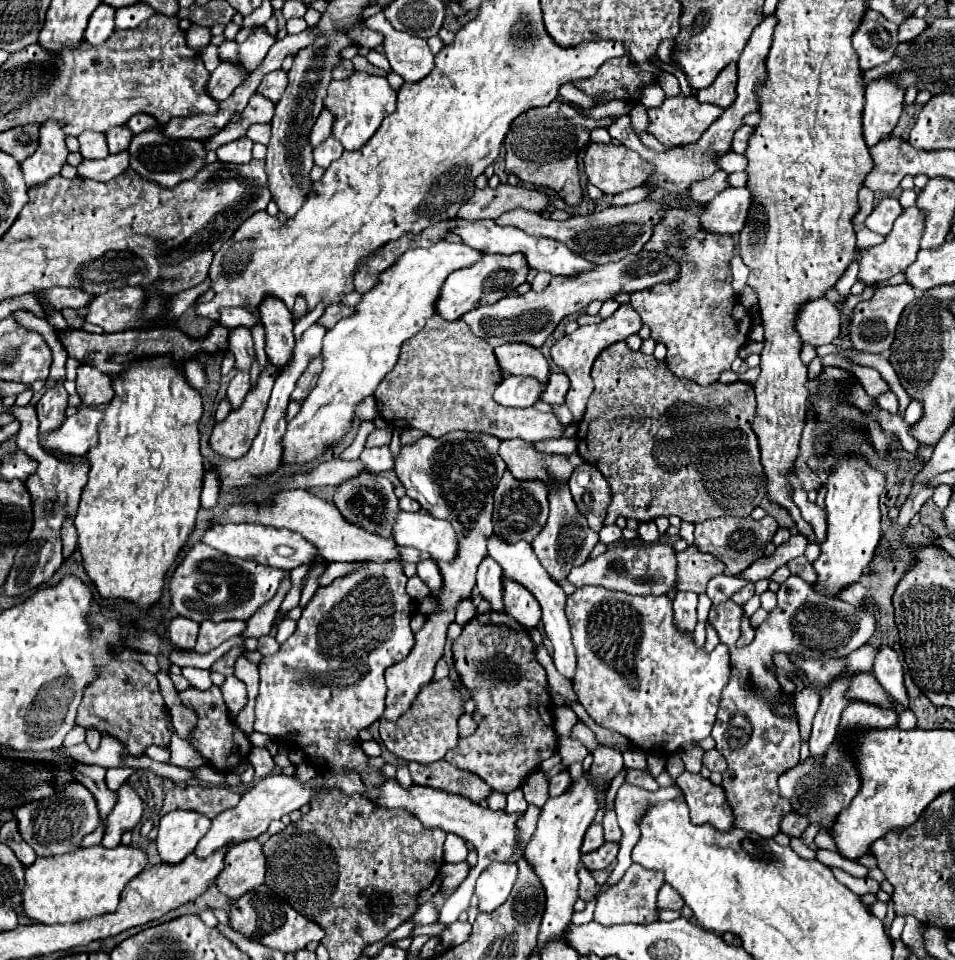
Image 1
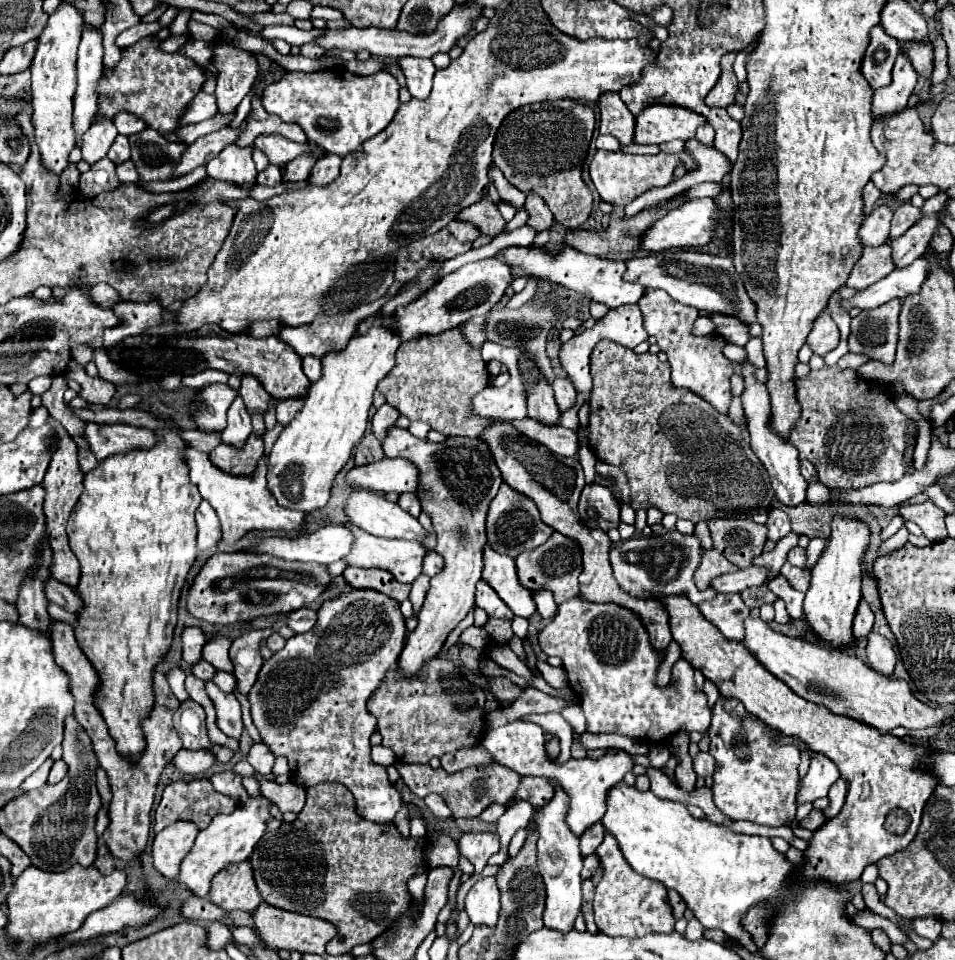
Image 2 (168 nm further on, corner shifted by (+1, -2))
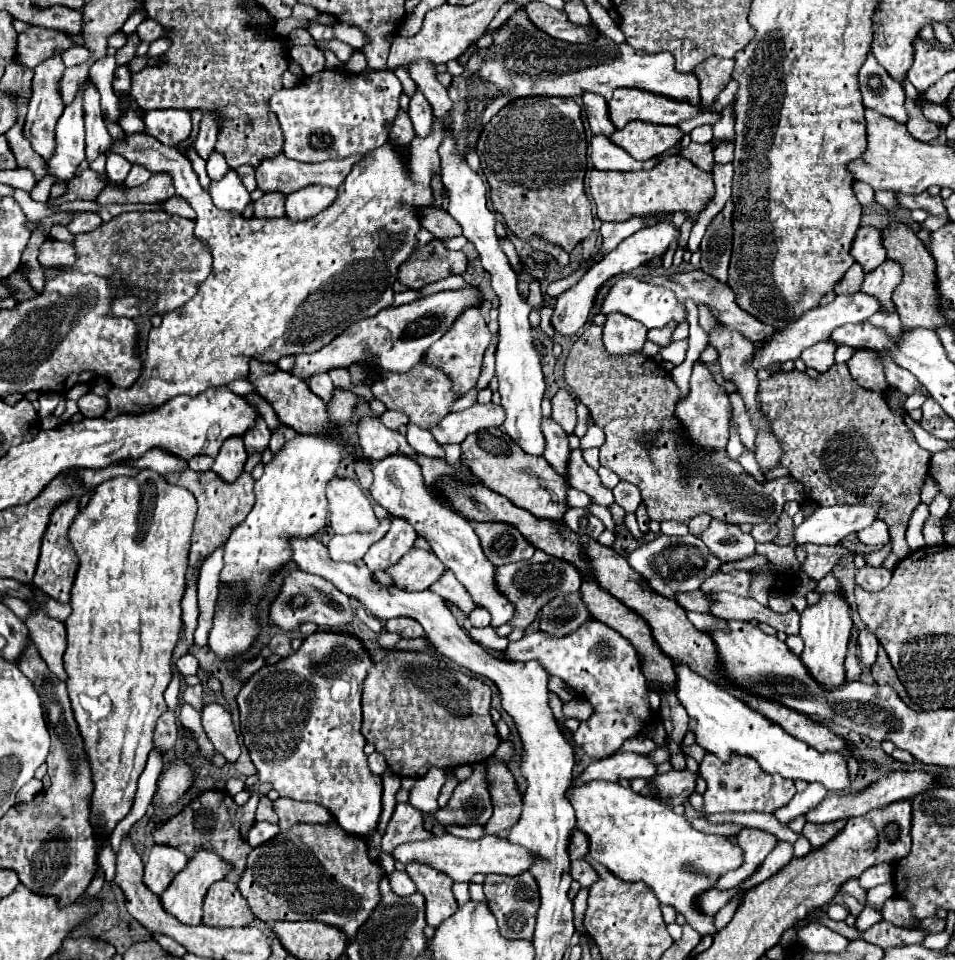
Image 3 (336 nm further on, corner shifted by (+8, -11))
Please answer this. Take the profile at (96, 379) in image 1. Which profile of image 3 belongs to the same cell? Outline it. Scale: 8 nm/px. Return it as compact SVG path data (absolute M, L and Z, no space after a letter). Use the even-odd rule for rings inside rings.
M87 393L77 401L77 405L85 417L101 417L107 411L107 397Z

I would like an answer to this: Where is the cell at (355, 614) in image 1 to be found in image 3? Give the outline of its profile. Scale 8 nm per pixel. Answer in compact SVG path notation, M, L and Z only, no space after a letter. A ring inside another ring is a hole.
M317 631L313 635L309 635L301 647L291 653L289 657L281 659L279 663L275 665L265 665L261 667L257 673L253 673L249 677L249 681L243 685L243 689L239 691L237 695L237 703L239 703L239 711L241 711L241 733L243 733L243 739L245 739L245 745L251 753L251 761L253 765L257 767L257 773L259 773L259 781L269 781L273 785L273 789L281 795L281 797L287 797L289 799L295 799L303 802L313 802L323 805L325 809L329 809L337 823L347 831L347 833L355 833L355 835L369 835L373 831L377 831L379 827L379 819L381 819L381 777L371 773L369 765L367 765L367 757L363 753L363 747L365 747L365 739L361 735L361 687L363 687L363 681L367 677L367 671L369 667L373 665L373 659L369 655L369 651L365 649L363 641L351 633L327 633L327 631Z

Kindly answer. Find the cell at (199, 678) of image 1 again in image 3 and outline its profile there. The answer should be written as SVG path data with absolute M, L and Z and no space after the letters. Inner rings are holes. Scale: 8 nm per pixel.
M209 703L203 707L203 729L215 751L219 751L227 761L237 761L241 749L237 743L237 733L233 729L231 713L223 705Z

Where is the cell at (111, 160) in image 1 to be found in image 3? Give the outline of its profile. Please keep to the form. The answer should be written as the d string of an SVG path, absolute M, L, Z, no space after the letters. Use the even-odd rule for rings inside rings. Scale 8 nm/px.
M133 165L131 171L129 171L129 175L127 175L127 179L125 179L125 185L127 185L127 187L137 187L137 185L145 183L149 177L151 177L151 173L149 173L145 167Z

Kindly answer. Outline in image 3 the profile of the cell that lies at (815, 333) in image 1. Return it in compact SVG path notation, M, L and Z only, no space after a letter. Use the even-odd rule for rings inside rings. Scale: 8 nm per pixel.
M819 341L815 343L815 347L807 347L807 351L803 351L801 359L805 361L807 367L813 367L821 373L825 373L835 361L833 361L833 355L835 355L835 343L829 343L827 341Z

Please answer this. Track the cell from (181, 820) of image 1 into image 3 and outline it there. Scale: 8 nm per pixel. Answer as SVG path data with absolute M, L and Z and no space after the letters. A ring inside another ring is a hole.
M153 845L149 853L149 861L145 863L145 877L143 883L157 895L161 895L173 877L187 865L187 857L183 851L175 847L163 847L163 845Z

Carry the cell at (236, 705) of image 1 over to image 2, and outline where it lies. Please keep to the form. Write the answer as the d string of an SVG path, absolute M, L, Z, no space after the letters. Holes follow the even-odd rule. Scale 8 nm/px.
M216 672L216 676L212 678L212 682L222 690L222 692L234 692L236 688L236 678L228 672Z

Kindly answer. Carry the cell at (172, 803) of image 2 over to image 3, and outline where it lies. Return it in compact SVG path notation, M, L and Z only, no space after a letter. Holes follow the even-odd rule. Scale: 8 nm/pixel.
M219 789L201 791L199 797L195 797L175 817L163 821L161 825L155 825L153 839L159 845L163 843L163 845L177 847L187 857L193 857L195 851L199 851L199 849L211 849L211 851L215 851L217 855L221 855L223 859L227 859L227 861L231 861L235 865L233 873L229 873L227 879L233 881L233 883L237 883L239 875L245 869L245 859L247 859L247 855L251 851L251 847L247 845L247 831L255 823L257 801L259 801L259 795L253 793L251 799L247 801L247 805L245 807L239 807L227 791L219 791Z

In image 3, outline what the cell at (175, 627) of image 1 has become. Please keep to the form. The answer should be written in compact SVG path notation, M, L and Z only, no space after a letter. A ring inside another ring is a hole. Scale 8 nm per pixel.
M187 653L187 655L183 655L181 659L177 659L177 669L179 669L179 673L181 673L183 677L187 677L187 675L197 675L199 663L197 663L197 659L195 659L191 653Z

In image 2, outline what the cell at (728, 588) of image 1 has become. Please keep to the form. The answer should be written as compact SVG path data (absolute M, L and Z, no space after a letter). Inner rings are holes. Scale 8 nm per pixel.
M668 530L650 538L630 538L610 550L614 578L628 594L634 594L638 598L654 598L658 594L686 594L694 604L716 596L716 592L710 588L698 590L692 580L692 568L700 566L700 558L700 540L694 534L682 534L678 530Z

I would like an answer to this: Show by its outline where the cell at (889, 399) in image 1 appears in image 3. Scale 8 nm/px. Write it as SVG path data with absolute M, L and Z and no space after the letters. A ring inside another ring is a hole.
M835 363L827 373L821 373L817 379L811 379L797 369L771 375L771 379L759 383L759 403L763 413L769 417L775 437L783 447L781 463L791 471L793 479L803 483L805 497L819 505L873 503L879 499L879 503L883 503L879 519L883 519L889 527L893 553L899 559L905 559L909 555L909 547L905 543L907 521L911 517L911 511L919 503L919 491L923 487L923 475L927 473L931 453L919 447L903 417L895 415L887 407L885 397L879 395L879 391L863 391L863 387L859 387L859 383L851 379L847 365Z

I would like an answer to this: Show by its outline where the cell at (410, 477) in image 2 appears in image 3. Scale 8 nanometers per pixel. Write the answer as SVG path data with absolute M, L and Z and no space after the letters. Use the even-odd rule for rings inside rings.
M391 455L383 461L375 463L375 481L369 487L369 495L375 503L385 507L393 517L407 519L415 531L425 537L431 545L431 551L439 557L439 561L455 573L459 583L467 587L467 591L473 595L475 603L485 607L493 621L491 625L503 625L515 615L515 607L511 607L511 601L495 587L495 565L485 557L479 545L479 537L475 535L469 521L465 521L459 513L445 507L439 499L435 499L423 485L423 475L419 465L413 459L407 459L403 455Z

